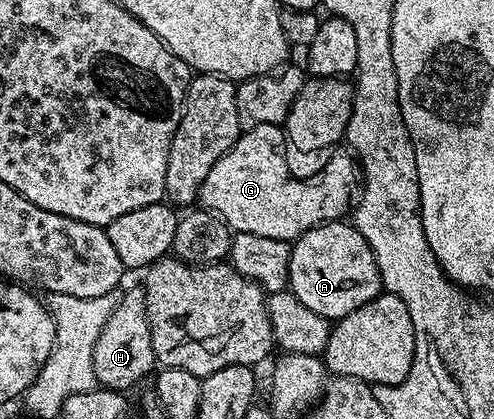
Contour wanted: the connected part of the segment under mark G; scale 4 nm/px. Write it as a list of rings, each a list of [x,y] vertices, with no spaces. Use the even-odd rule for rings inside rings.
[[[257,124],[257,128],[243,130],[233,148],[229,148],[229,152],[225,152],[225,156],[221,156],[221,160],[217,160],[213,168],[209,168],[209,176],[205,176],[205,184],[201,184],[199,189],[198,205],[216,214],[235,234],[269,236],[282,242],[300,238],[305,232],[325,222],[346,219],[361,182],[358,161],[350,153],[335,154],[324,164],[323,170],[317,171],[312,178],[294,178],[287,167],[283,146],[285,147],[285,135],[282,125]]]

